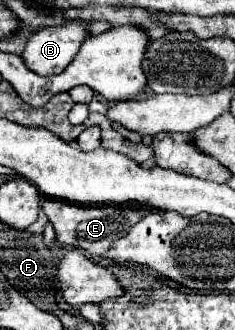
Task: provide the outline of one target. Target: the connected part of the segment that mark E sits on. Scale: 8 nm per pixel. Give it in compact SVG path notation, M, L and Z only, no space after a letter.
M45 199L43 211L47 219L53 223L55 235L63 245L87 249L93 255L107 253L111 249L109 245L113 245L117 237L123 237L123 233L129 227L133 227L143 219L143 209L135 209L135 207L117 207L117 205L85 207L85 205L69 205L67 201L57 201L57 199Z

